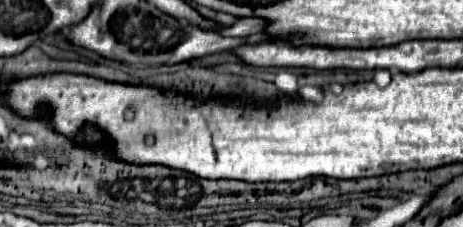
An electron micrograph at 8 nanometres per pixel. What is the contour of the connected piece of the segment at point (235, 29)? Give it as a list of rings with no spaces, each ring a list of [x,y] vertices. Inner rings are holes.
[[[238,19],[234,25],[222,29],[220,33],[224,37],[250,37],[260,31],[264,31],[264,21],[262,19]]]

